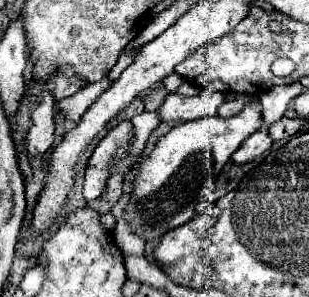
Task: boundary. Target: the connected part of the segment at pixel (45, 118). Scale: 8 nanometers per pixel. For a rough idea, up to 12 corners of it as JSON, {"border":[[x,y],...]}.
{"border":[[45,94],[31,114],[25,138],[29,154],[45,154],[53,144],[53,96]]}

